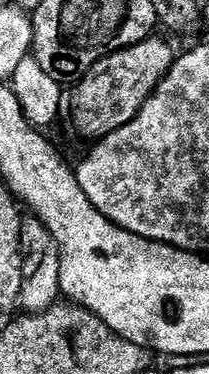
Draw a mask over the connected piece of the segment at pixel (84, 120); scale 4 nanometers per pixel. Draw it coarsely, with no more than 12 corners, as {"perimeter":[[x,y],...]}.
{"perimeter":[[151,36],[98,61],[69,93],[94,142],[132,121],[172,69]]}

